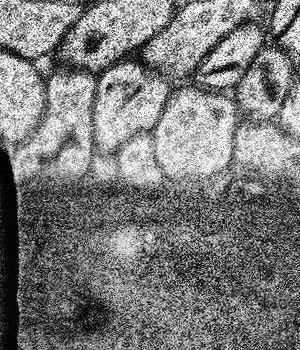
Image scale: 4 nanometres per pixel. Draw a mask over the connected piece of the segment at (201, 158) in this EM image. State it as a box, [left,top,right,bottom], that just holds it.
[151,83,238,173]

